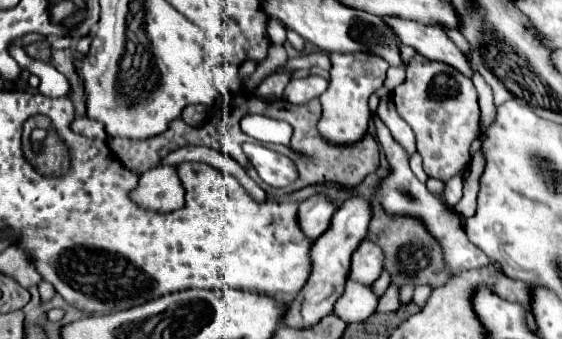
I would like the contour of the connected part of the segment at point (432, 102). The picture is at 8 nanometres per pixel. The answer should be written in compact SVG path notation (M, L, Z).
M416 55L408 65L404 83L394 87L390 99L394 101L398 115L416 135L416 147L428 177L448 181L470 165L470 145L480 133L480 109L476 87L468 77L446 63Z

